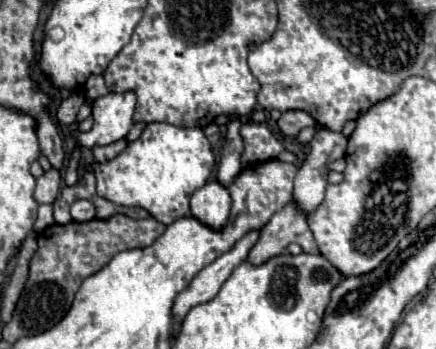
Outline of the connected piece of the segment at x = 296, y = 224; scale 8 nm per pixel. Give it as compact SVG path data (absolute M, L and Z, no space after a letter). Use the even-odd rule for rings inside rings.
M288 202L288 206L284 206L284 210L276 212L268 220L268 224L262 228L260 240L250 250L248 262L262 264L272 256L282 254L282 250L290 242L300 244L304 252L312 252L312 254L318 252L318 248L314 248L314 236L306 222L306 212L302 212L296 206L296 202Z

